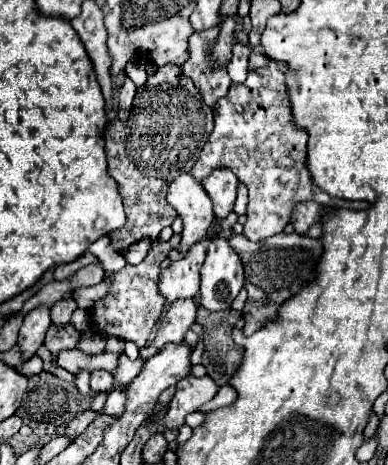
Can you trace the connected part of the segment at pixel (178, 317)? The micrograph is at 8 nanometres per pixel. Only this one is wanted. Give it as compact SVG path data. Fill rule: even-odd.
M194 299L176 301L174 305L170 305L168 311L166 311L166 315L164 315L164 319L162 319L162 323L160 323L156 339L150 343L150 346L142 347L139 350L140 357L142 359L152 357L154 353L158 353L170 341L180 343L184 339L184 333L194 323L196 311L198 311L198 303Z

